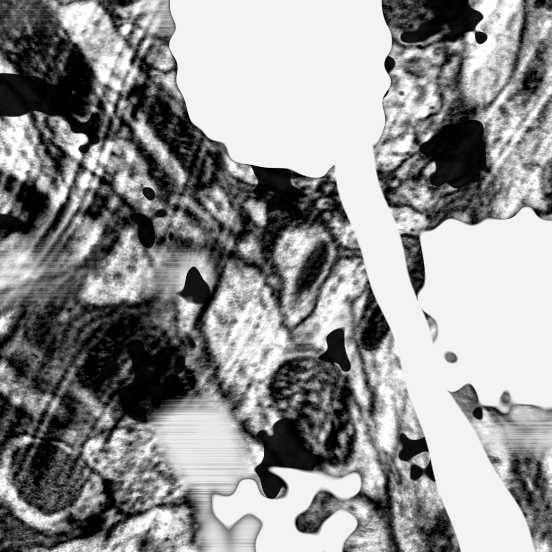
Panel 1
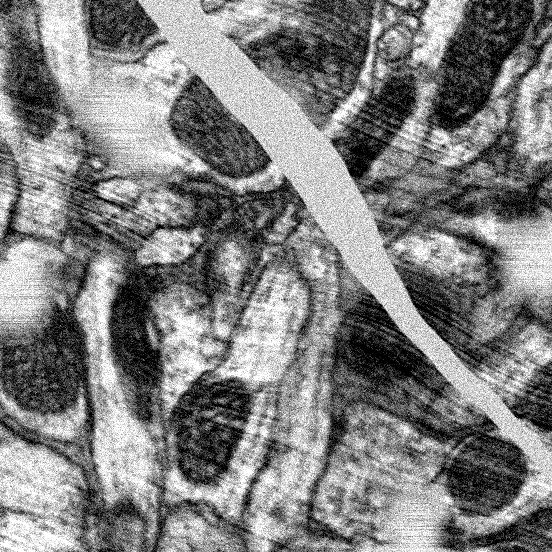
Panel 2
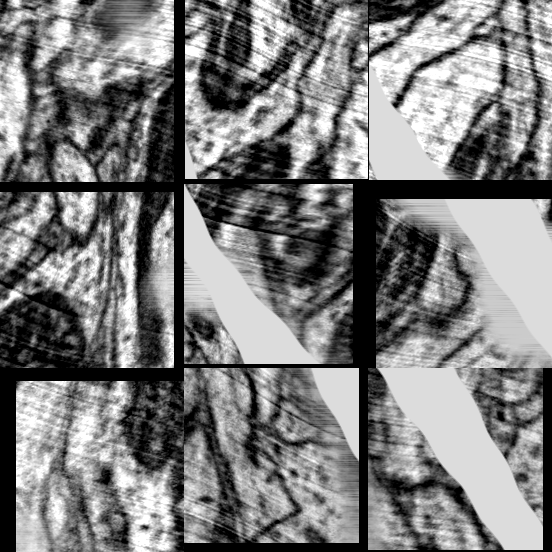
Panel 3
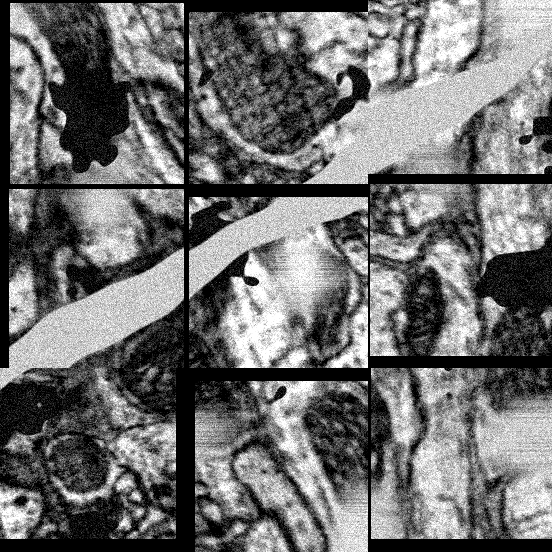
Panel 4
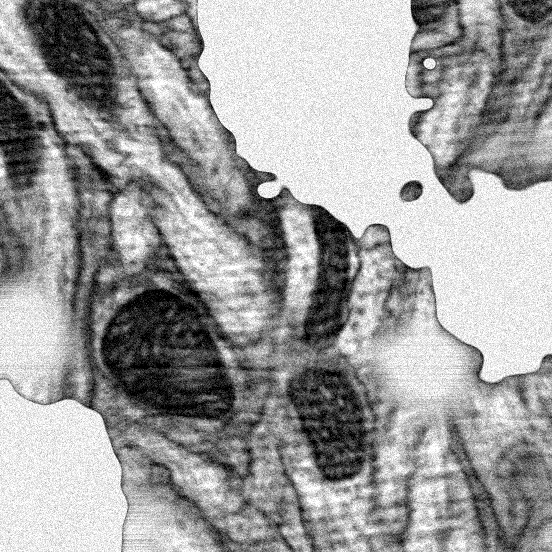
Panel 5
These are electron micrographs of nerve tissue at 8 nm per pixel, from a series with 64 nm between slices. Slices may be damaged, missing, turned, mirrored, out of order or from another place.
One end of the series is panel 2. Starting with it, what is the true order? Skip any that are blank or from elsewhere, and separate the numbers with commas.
2, 1, 4, 5, 3

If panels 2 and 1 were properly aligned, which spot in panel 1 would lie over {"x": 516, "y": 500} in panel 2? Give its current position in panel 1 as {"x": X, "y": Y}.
{"x": 20, "y": 502}

